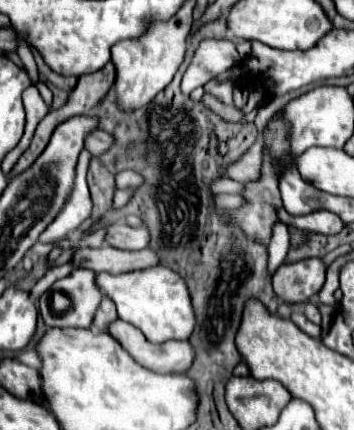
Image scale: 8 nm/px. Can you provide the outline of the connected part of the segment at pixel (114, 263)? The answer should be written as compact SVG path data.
M101 246L101 248L79 248L71 264L75 268L87 268L93 272L109 272L109 274L121 274L131 270L141 270L145 266L159 264L157 256L151 250L137 250L127 252L113 246Z

